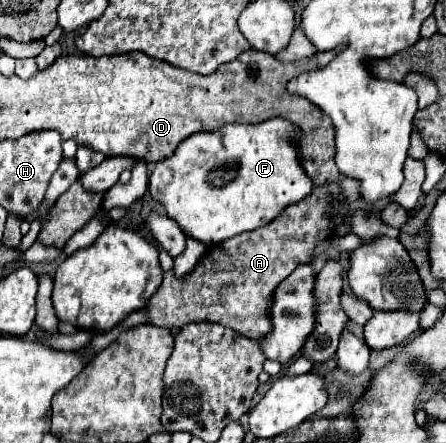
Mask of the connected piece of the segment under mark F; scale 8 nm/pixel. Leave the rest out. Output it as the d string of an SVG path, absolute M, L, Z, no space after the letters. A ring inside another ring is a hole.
M282 117L258 125L224 125L214 131L198 131L186 137L172 157L156 163L150 175L150 195L164 205L168 217L174 219L182 231L202 243L218 245L218 241L226 241L242 231L264 227L282 215L286 207L312 193L312 181L302 165L298 165L298 145L294 145L298 133L302 131L294 129L294 125Z

